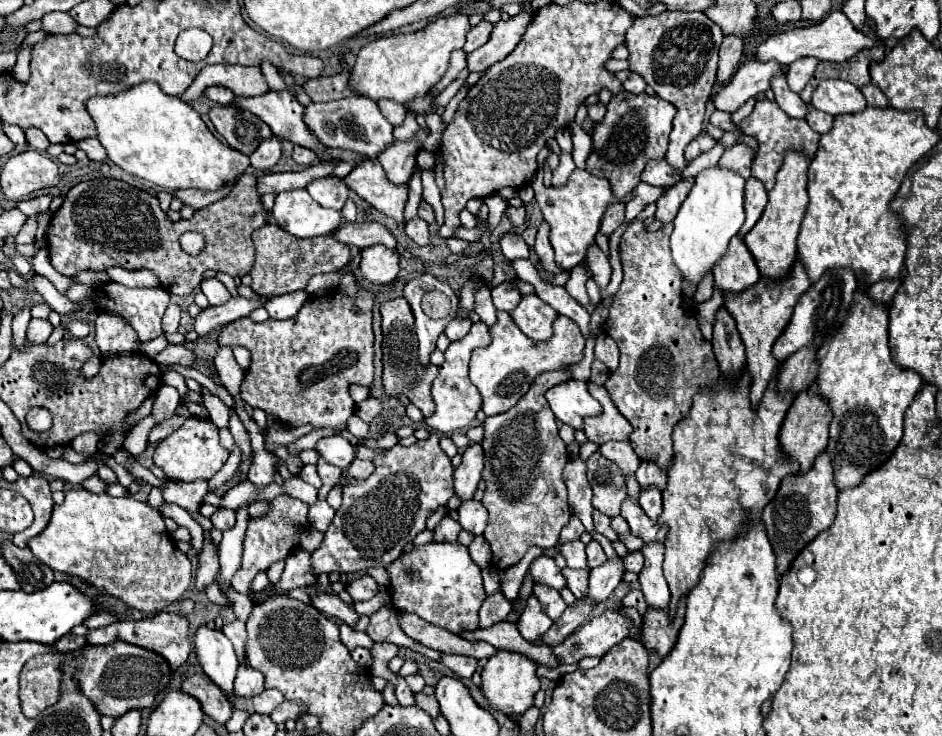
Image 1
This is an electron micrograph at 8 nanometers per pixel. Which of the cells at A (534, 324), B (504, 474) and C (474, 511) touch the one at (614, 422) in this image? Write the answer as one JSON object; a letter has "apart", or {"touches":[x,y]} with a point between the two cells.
{"A":"apart","B":"apart","C":"apart"}

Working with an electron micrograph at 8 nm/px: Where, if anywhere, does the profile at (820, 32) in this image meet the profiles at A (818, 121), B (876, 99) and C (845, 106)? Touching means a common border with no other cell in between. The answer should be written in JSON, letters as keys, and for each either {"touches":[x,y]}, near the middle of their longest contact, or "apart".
{"A":"apart","B":"apart","C":"apart"}

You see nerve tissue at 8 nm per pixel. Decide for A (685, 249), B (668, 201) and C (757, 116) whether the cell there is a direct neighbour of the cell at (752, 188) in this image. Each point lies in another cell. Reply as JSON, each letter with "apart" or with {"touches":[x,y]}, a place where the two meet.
{"A":{"touches":[743,207]},"B":"apart","C":{"touches":[761,182]}}

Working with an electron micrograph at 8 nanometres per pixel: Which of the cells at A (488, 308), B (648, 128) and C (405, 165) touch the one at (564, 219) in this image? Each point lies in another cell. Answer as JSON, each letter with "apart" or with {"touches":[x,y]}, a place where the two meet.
{"A":"apart","B":{"touches":[609,182]},"C":"apart"}

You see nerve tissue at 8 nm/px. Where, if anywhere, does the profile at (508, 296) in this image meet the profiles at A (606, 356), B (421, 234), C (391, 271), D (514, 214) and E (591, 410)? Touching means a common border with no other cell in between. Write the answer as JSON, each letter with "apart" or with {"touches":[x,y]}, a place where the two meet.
{"A":"apart","B":"apart","C":"apart","D":"apart","E":"apart"}

